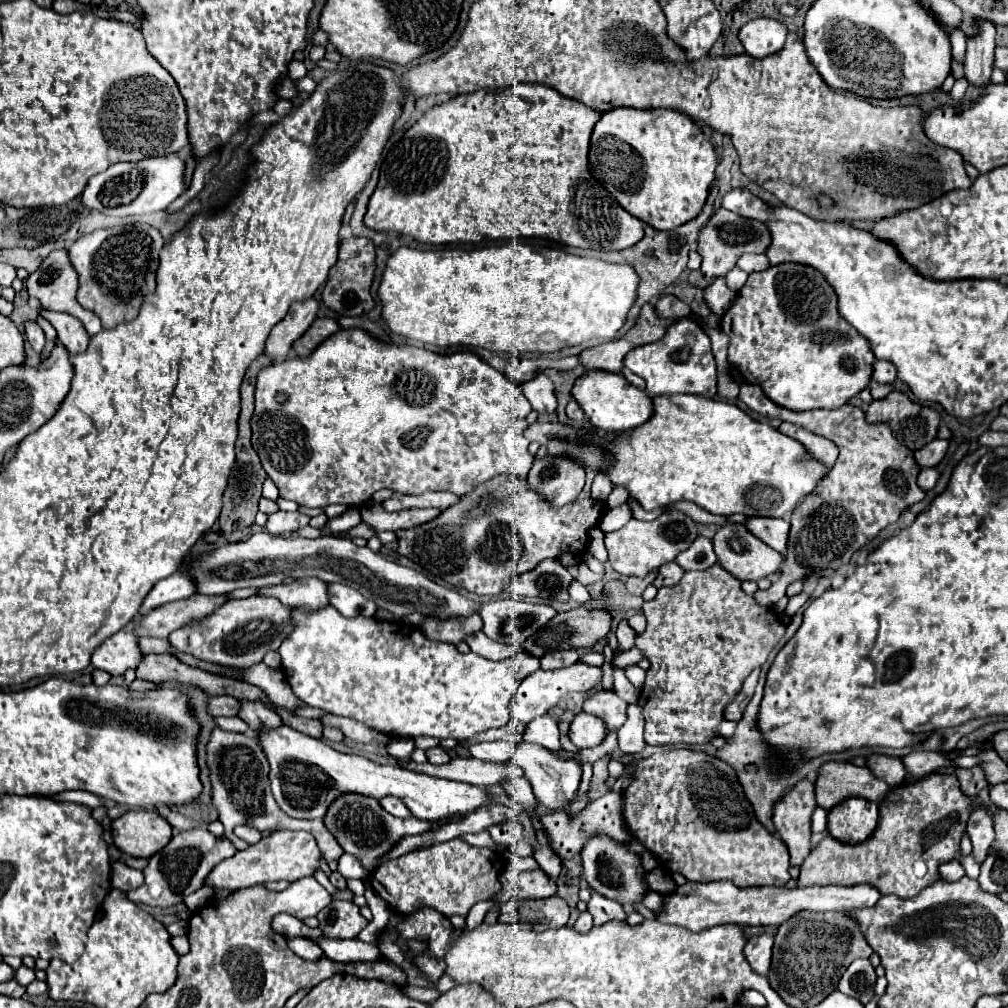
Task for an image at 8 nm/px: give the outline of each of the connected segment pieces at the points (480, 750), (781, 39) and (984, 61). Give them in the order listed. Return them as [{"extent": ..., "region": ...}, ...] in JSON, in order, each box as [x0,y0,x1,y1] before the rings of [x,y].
[{"extent":[469,742,511,762],"region":[[[481,742],[481,744],[471,744],[469,746],[471,756],[479,758],[479,760],[491,760],[491,762],[507,762],[511,756],[499,752],[499,748],[495,750],[493,742]]]},{"extent":[739,18,787,58],"region":[[[757,18],[739,30],[739,40],[753,58],[765,58],[781,50],[787,38],[787,28],[773,18]]]},{"extent":[965,20,995,86],"region":[[[975,20],[979,34],[967,40],[965,56],[965,78],[973,86],[987,86],[991,80],[991,70],[995,66],[995,26],[991,22]]]}]

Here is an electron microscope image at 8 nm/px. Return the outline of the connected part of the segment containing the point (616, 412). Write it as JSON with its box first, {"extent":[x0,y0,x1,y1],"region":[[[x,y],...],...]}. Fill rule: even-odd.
{"extent":[573,370,653,432],"region":[[[603,370],[585,372],[573,386],[573,398],[583,408],[591,424],[599,430],[625,432],[645,424],[653,416],[653,400],[643,390],[635,388],[621,374],[609,374]]]}

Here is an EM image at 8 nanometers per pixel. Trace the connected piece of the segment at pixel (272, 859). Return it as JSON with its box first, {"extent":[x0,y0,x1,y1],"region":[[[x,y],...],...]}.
{"extent":[207,830,323,890],"region":[[[275,830],[273,834],[261,838],[257,844],[251,844],[247,850],[237,852],[235,856],[223,860],[207,878],[207,886],[241,890],[263,882],[277,882],[277,880],[299,880],[303,876],[313,876],[319,870],[319,862],[323,854],[317,846],[317,840],[303,830]]]}

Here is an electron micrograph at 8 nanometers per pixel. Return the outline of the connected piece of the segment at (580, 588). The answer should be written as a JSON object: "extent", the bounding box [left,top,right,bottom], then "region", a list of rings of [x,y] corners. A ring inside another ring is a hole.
{"extent":[569,580,590,600],"region":[[[573,580],[569,586],[569,595],[574,600],[589,600],[590,594],[587,589],[577,580]]]}

